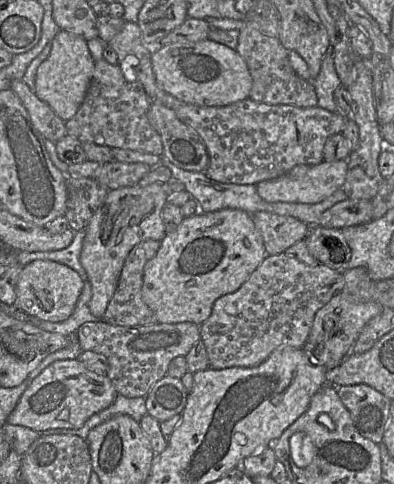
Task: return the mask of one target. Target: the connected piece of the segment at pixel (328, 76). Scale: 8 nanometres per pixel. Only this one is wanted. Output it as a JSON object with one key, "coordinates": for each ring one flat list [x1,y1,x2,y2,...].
{"coordinates":[[331,48,323,58,319,75,312,80,318,98,317,106,331,112,336,111,334,102,334,91,341,85,340,78,336,72]]}

